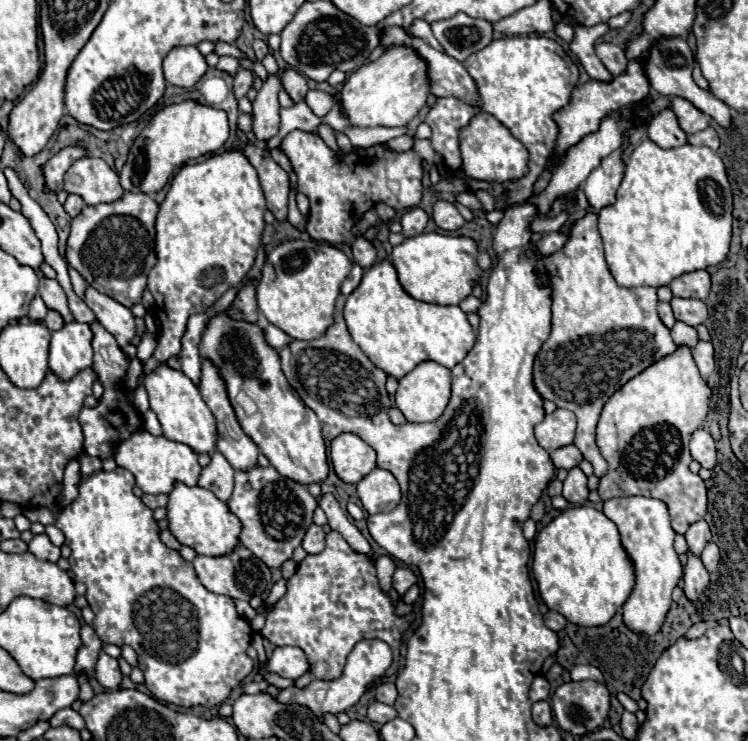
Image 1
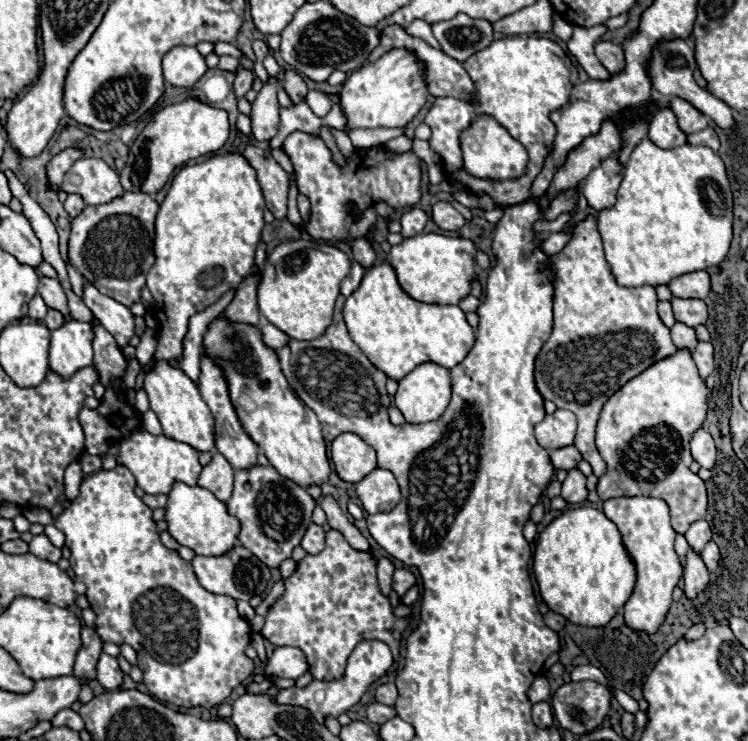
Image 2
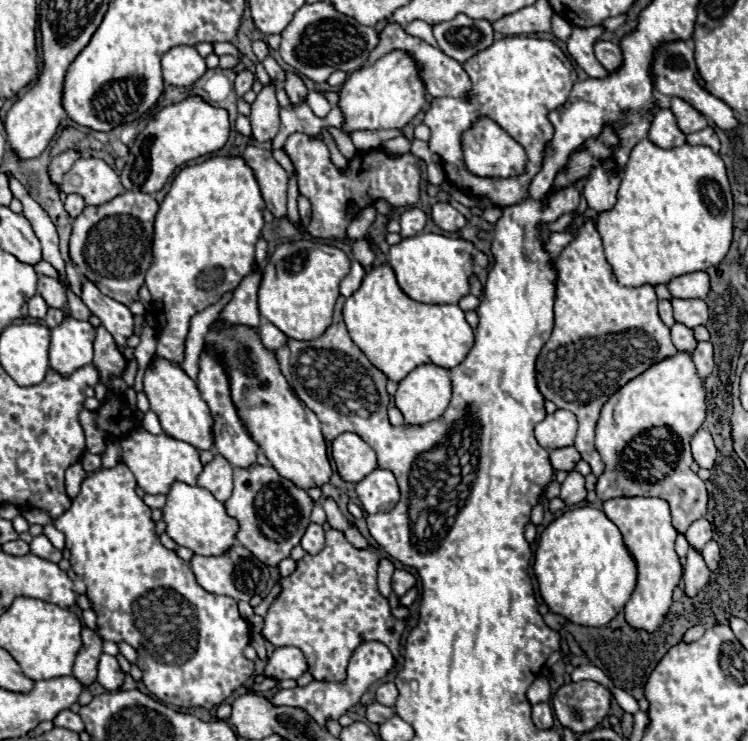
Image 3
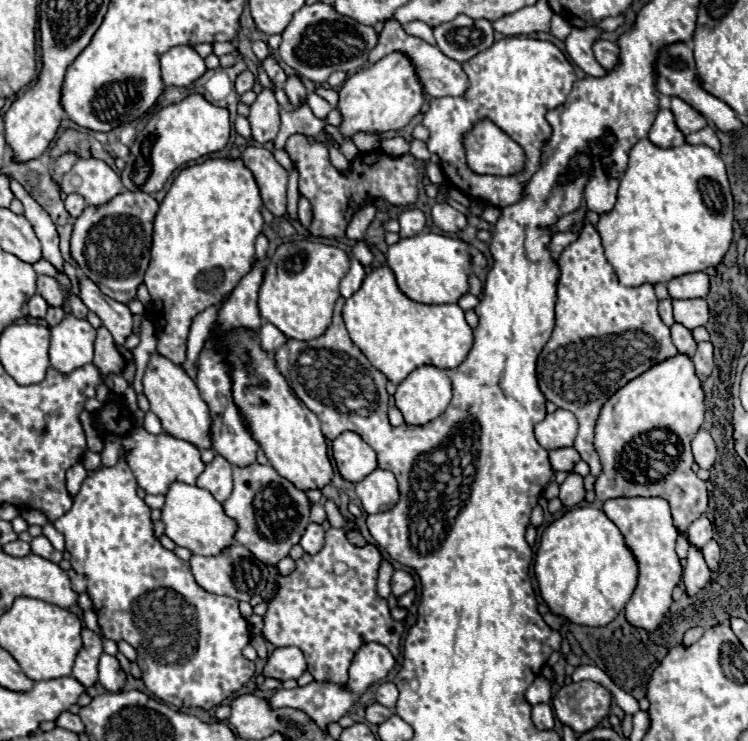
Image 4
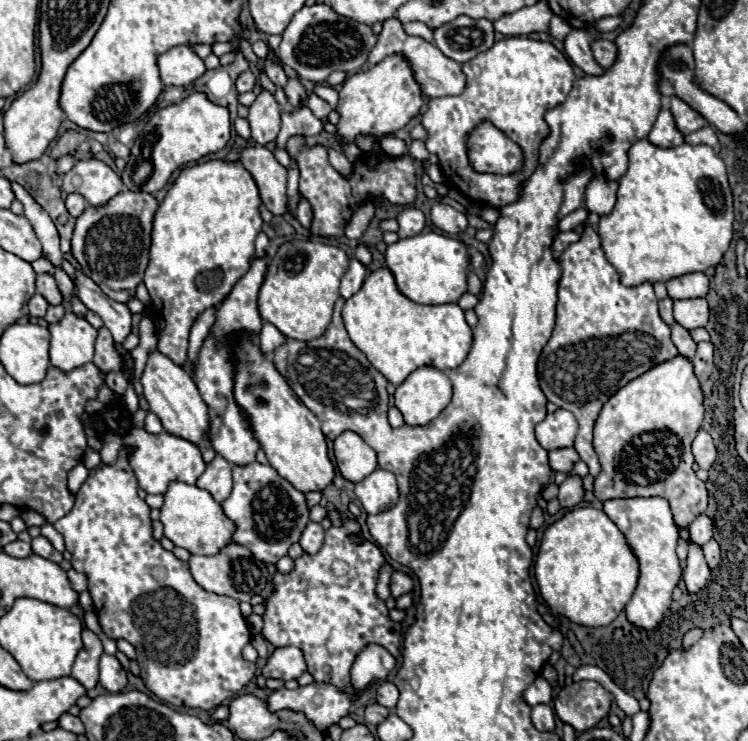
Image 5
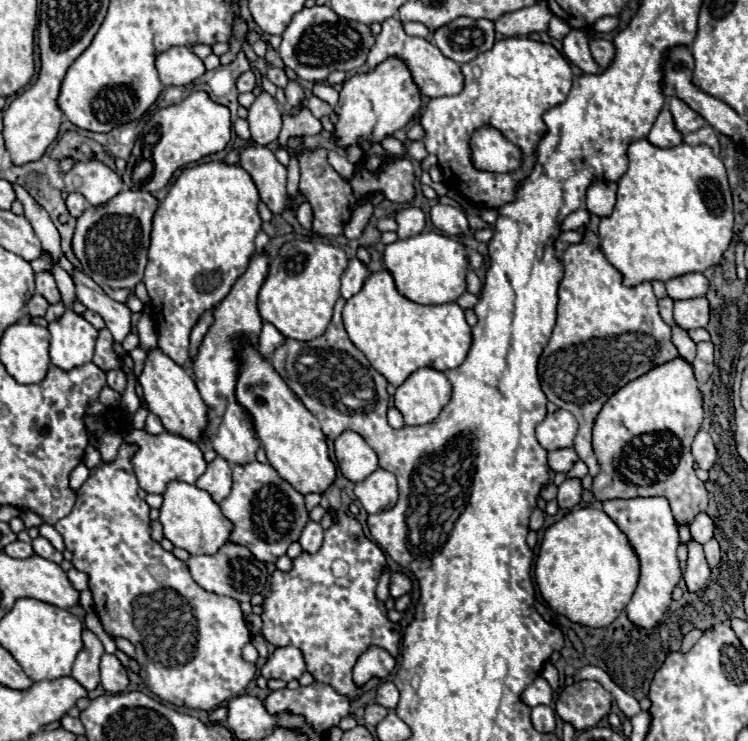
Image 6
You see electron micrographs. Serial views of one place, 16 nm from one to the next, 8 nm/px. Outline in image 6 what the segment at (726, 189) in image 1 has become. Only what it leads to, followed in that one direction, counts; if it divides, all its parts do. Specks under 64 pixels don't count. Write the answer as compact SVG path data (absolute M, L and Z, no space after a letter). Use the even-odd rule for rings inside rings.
M636 140L628 146L628 172L618 180L618 200L610 218L600 220L598 236L606 260L624 276L626 286L644 280L670 280L688 272L704 272L718 264L732 240L732 194L724 164L708 146L680 144L674 148L656 148L648 140Z

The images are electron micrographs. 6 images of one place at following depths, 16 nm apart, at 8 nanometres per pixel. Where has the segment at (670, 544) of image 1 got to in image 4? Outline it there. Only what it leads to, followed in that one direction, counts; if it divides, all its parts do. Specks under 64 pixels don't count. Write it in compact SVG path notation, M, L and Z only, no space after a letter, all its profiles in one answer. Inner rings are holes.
M614 498L604 502L604 512L620 528L638 560L638 586L626 604L626 620L636 628L656 630L672 604L672 590L682 578L682 566L674 550L678 530L672 524L670 506L664 498Z

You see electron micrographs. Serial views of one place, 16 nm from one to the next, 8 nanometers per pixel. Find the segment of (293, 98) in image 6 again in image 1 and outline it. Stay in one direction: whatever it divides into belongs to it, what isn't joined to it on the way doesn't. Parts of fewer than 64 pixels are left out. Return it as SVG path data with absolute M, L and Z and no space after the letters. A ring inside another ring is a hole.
M286 70L282 76L282 86L288 92L288 96L294 100L294 104L302 102L306 92L308 92L308 84L306 78L300 76L296 70Z

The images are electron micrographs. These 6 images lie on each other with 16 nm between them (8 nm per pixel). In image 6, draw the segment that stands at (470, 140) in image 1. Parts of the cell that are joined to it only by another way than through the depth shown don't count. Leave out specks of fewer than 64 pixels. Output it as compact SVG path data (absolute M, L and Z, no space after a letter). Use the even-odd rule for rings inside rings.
M484 126L472 136L472 162L488 172L512 172L520 166L520 150L498 130Z

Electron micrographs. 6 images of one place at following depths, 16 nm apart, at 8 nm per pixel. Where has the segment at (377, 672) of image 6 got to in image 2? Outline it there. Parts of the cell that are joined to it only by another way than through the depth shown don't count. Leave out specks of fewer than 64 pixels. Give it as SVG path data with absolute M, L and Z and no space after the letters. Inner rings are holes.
M366 640L366 642L360 642L356 646L356 650L352 652L350 660L348 660L348 666L346 666L346 674L342 680L336 680L336 682L320 682L320 680L312 680L308 686L304 688L288 688L288 690L280 690L276 696L274 696L274 702L276 704L288 704L288 706L300 706L300 708L306 708L318 724L324 724L328 716L332 718L338 718L340 714L344 714L348 708L352 708L360 698L362 694L368 690L368 686L372 682L378 682L386 676L386 672L392 668L394 664L394 658L392 658L392 652L390 648L384 644L384 642L378 642L378 640Z

